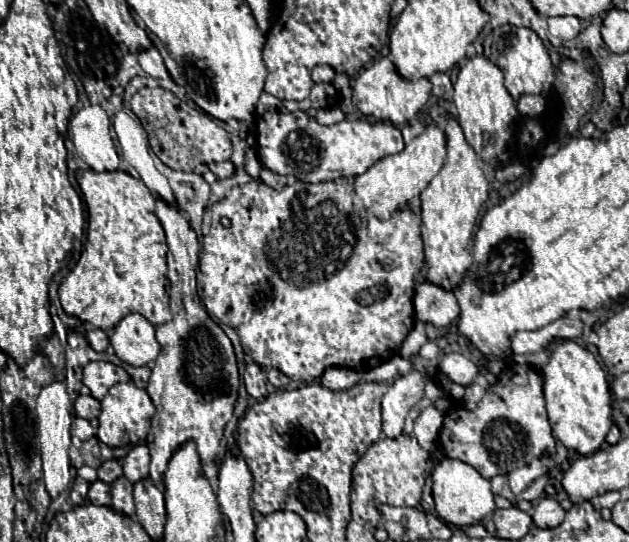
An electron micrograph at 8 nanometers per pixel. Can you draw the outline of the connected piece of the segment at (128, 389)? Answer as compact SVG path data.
M118 383L108 389L106 397L100 401L100 417L98 417L98 431L96 437L106 447L134 447L142 443L150 433L150 421L154 415L154 405L144 389L138 389L132 383Z

